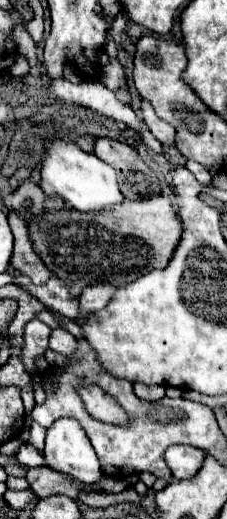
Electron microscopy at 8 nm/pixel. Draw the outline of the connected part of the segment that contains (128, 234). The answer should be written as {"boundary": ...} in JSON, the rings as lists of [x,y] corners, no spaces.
{"boundary":[[[154,196],[124,200],[100,212],[80,212],[76,208],[48,210],[28,222],[28,234],[34,252],[58,278],[124,286],[150,270],[166,268],[182,236],[182,224],[174,212],[172,200]]]}

